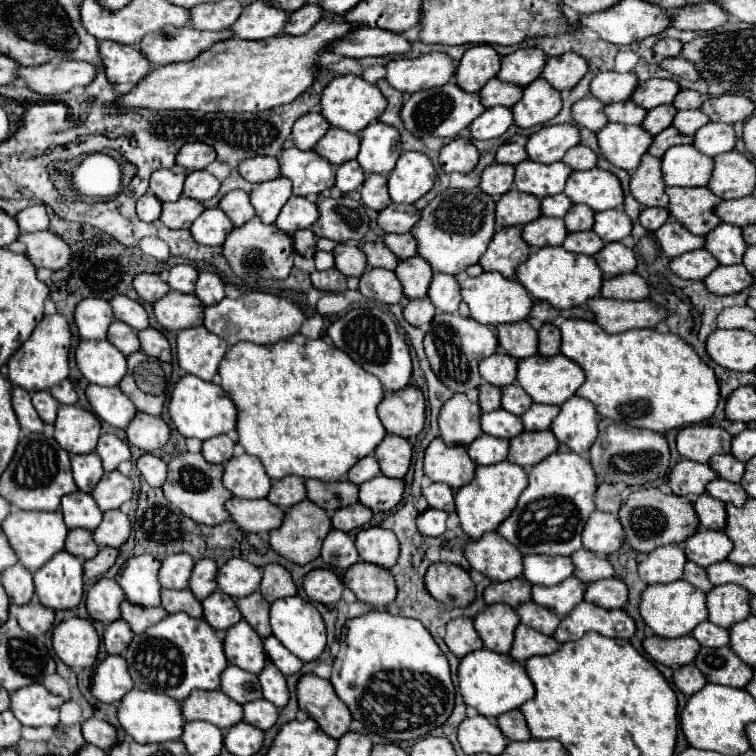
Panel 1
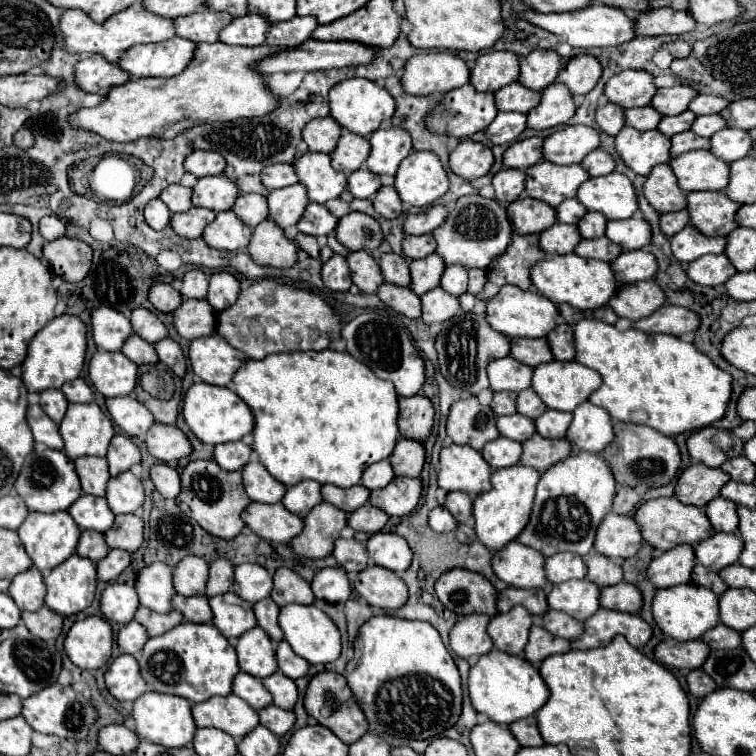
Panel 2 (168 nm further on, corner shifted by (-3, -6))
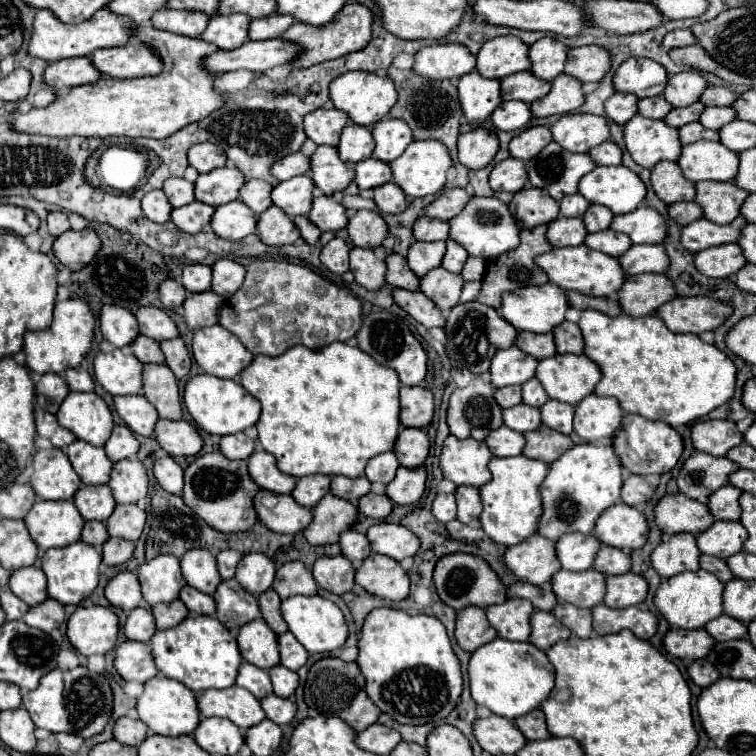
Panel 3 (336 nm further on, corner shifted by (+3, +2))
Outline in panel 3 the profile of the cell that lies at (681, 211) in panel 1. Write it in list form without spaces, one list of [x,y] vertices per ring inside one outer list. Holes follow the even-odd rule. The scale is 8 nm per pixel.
[[[699,181],[695,201],[703,207],[705,219],[727,225],[739,217],[741,205],[747,199],[747,191],[735,183],[721,181]]]

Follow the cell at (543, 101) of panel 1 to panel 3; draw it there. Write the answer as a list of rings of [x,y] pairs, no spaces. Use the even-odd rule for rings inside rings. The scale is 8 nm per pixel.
[[[559,75],[551,83],[551,93],[543,99],[531,103],[531,111],[535,117],[549,117],[549,115],[565,115],[579,109],[585,103],[585,93],[581,89],[581,81],[569,75]]]

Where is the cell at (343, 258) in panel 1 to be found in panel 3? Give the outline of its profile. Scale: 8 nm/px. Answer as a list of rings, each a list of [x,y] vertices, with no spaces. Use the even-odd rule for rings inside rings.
[[[353,247],[351,249],[351,273],[355,275],[355,281],[359,285],[363,285],[369,291],[377,291],[385,285],[387,265],[375,255],[373,249]]]

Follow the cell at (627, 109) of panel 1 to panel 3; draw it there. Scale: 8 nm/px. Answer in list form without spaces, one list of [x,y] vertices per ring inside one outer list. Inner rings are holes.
[[[663,95],[659,97],[649,97],[649,99],[639,99],[639,115],[649,117],[649,119],[665,119],[665,115],[673,107],[665,101]]]

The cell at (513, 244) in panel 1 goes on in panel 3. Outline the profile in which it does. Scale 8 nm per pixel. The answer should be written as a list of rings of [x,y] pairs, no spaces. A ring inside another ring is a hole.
[[[539,225],[535,229],[521,229],[521,245],[509,253],[503,253],[495,259],[491,259],[487,263],[487,273],[483,277],[483,287],[481,287],[481,293],[479,293],[479,301],[493,307],[493,309],[499,309],[501,307],[501,295],[507,293],[507,291],[515,291],[515,289],[521,289],[521,287],[529,287],[529,285],[543,285],[547,283],[547,275],[541,267],[535,265],[535,257],[541,255],[541,253],[549,253],[553,249],[553,245],[547,241],[545,237],[547,233],[547,225]]]

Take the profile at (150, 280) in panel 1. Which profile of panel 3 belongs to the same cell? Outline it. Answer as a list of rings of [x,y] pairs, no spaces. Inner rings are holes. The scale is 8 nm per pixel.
[[[165,279],[159,285],[159,299],[165,309],[177,309],[187,299],[187,289],[181,283],[177,283],[175,279]]]

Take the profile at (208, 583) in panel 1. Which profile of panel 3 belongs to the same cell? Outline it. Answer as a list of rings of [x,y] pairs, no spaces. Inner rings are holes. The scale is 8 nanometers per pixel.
[[[227,549],[227,551],[221,551],[217,555],[217,565],[219,565],[221,579],[231,579],[235,575],[235,569],[237,569],[237,563],[241,561],[241,557],[243,557],[243,553],[235,551],[235,549]]]

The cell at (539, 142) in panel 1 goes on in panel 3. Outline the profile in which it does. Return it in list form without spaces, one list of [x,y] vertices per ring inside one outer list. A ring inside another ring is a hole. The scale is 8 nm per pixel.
[[[563,115],[553,127],[553,141],[563,145],[563,149],[575,153],[587,153],[595,145],[601,145],[611,137],[605,117],[599,115]]]

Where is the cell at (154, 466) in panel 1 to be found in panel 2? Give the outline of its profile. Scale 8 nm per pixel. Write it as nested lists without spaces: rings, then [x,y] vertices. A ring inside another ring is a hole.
[[[159,463],[159,465],[151,467],[151,481],[163,497],[177,497],[177,493],[181,491],[179,473],[165,463]]]

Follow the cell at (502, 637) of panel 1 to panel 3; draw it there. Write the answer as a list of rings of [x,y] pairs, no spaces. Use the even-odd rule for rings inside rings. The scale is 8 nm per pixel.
[[[507,599],[501,605],[487,607],[489,623],[499,631],[499,637],[511,641],[527,641],[531,635],[529,617],[533,613],[533,605],[527,599]]]

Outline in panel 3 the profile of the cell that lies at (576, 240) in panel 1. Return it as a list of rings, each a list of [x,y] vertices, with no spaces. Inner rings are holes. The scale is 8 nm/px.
[[[599,231],[599,233],[591,233],[587,239],[585,239],[585,245],[595,249],[595,251],[603,251],[607,255],[613,255],[613,257],[621,257],[633,243],[631,239],[625,235],[625,233],[617,233],[617,231]]]

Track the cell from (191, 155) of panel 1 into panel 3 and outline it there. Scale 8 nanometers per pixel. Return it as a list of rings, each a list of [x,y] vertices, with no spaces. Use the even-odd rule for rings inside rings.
[[[199,143],[189,149],[189,165],[199,173],[209,173],[217,167],[223,167],[227,161],[223,149],[213,143]]]

